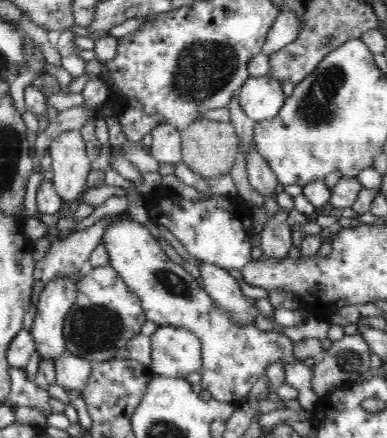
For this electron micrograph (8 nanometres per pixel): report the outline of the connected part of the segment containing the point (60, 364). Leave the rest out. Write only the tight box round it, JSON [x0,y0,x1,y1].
[55,351,92,393]

